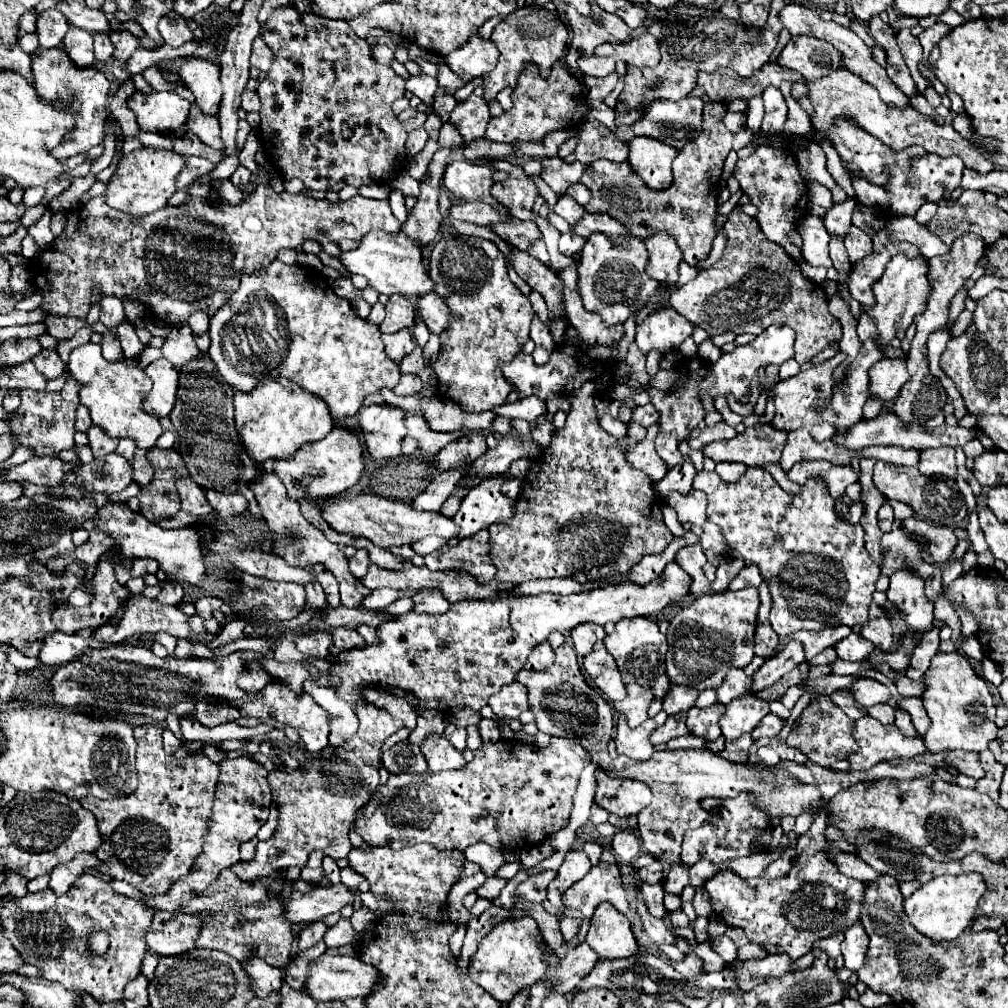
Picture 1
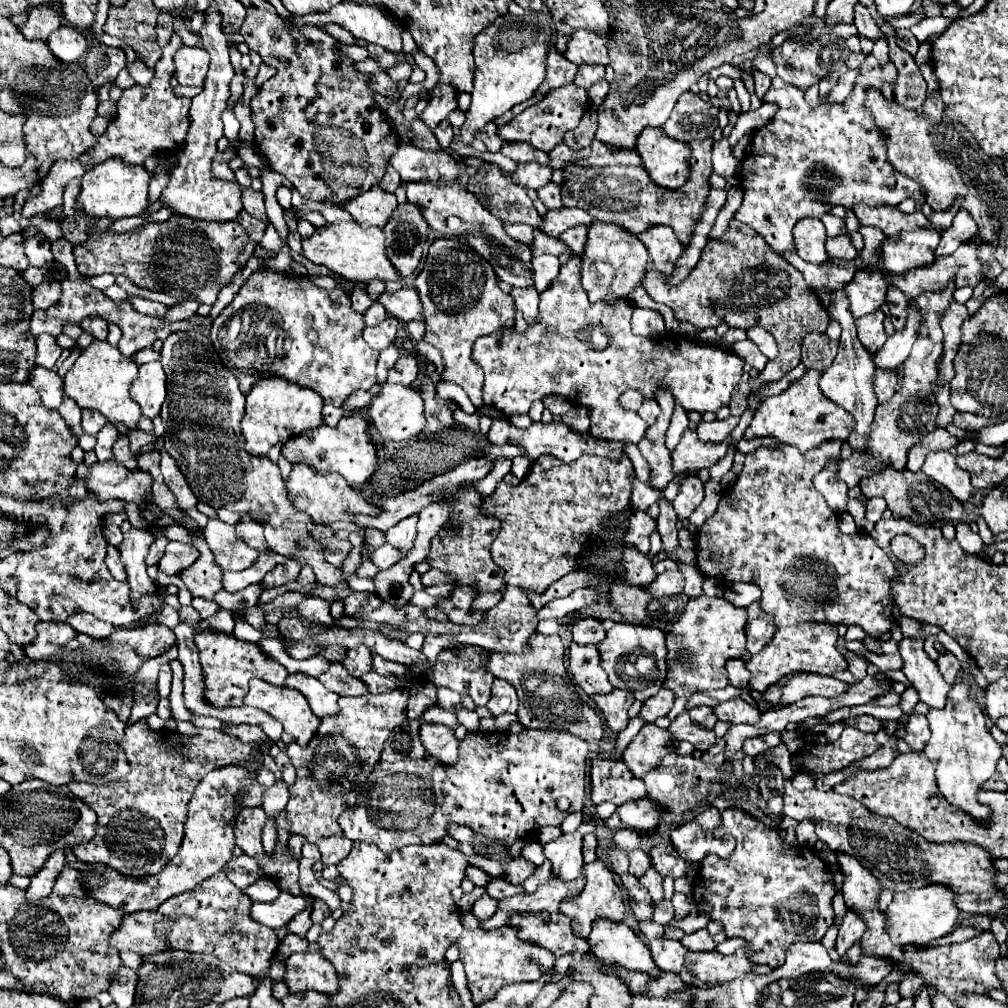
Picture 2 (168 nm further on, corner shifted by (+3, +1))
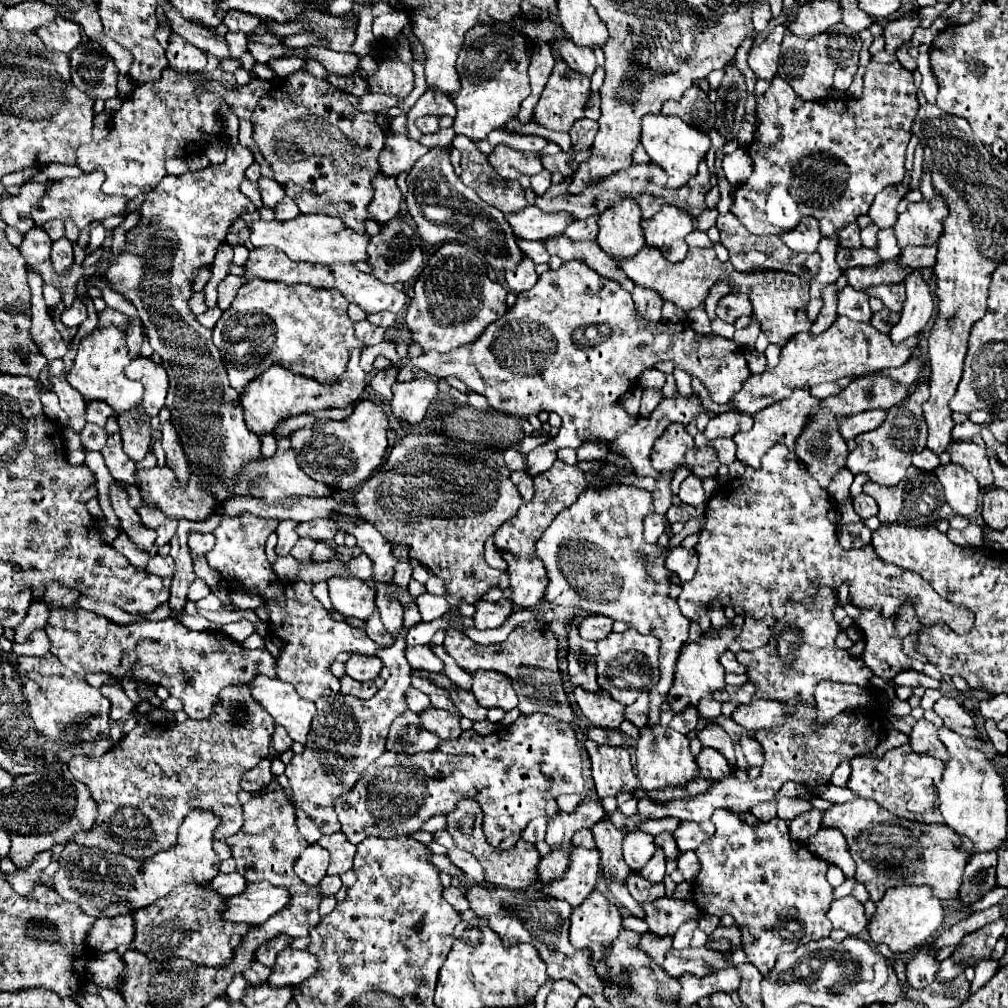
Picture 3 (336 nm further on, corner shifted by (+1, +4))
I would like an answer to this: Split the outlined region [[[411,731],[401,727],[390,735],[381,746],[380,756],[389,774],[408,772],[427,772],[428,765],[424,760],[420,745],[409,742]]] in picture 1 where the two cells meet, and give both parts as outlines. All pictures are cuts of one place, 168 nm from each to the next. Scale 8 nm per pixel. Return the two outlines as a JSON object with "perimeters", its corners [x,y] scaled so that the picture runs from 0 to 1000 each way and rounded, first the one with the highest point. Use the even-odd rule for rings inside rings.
{"perimeters":[[[[398,721],[396,724],[393,725],[393,727],[391,727],[390,729],[387,729],[378,740],[379,742],[377,745],[376,752],[379,753],[379,749],[382,746],[384,746],[384,744],[388,743],[388,741],[390,741],[392,737],[405,733],[407,728],[408,728],[408,725],[406,725],[404,721]]],[[[405,733],[392,737],[379,749],[378,755],[386,768],[399,766],[410,768],[425,765],[425,759],[421,754],[417,739],[412,739]]]]}

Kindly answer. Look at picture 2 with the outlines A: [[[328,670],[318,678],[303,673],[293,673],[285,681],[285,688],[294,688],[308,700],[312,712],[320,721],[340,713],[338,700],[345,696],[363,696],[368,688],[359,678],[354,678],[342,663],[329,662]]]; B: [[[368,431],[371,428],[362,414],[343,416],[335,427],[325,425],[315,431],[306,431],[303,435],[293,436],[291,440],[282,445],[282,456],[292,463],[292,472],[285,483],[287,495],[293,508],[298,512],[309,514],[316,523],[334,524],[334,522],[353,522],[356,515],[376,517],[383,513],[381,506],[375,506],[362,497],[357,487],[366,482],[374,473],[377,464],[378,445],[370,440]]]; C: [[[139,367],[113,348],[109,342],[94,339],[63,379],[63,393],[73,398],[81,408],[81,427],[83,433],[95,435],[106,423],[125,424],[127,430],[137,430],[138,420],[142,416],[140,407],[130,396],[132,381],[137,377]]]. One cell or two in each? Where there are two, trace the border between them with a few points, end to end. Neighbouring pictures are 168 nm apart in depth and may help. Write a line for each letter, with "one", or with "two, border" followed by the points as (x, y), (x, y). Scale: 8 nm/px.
A: two, border (316, 679), (328, 688), (340, 696)
B: two, border (293, 465), (304, 462), (320, 472), (336, 471), (348, 484), (356, 487)
C: two, border (81, 409), (96, 410), (107, 422)

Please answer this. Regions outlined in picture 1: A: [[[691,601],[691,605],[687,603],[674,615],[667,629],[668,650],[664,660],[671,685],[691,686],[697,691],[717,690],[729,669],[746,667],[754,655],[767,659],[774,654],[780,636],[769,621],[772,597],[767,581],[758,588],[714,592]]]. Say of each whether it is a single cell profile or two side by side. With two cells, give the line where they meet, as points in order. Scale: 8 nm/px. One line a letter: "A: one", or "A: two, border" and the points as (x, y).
A: two, border (758, 588), (759, 606), (755, 614), (752, 642), (754, 654)

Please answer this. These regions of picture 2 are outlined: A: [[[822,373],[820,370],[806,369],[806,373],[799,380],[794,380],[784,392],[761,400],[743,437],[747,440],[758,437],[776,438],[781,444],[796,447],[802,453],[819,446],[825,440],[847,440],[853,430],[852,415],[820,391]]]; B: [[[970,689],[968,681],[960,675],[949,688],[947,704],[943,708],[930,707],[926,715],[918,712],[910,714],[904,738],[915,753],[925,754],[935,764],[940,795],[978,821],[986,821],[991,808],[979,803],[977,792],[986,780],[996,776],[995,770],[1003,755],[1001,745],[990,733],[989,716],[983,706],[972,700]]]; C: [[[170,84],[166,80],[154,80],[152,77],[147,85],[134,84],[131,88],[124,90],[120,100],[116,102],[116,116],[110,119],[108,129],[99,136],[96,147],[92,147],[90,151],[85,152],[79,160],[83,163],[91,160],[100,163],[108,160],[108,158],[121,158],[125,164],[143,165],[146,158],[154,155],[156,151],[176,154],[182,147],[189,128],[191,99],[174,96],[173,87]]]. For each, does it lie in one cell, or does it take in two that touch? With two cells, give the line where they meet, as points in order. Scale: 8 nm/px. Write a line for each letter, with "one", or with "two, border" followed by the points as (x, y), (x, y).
A: one
B: two, border (926, 715), (925, 718), (928, 722), (930, 734), (923, 746), (923, 752)
C: one

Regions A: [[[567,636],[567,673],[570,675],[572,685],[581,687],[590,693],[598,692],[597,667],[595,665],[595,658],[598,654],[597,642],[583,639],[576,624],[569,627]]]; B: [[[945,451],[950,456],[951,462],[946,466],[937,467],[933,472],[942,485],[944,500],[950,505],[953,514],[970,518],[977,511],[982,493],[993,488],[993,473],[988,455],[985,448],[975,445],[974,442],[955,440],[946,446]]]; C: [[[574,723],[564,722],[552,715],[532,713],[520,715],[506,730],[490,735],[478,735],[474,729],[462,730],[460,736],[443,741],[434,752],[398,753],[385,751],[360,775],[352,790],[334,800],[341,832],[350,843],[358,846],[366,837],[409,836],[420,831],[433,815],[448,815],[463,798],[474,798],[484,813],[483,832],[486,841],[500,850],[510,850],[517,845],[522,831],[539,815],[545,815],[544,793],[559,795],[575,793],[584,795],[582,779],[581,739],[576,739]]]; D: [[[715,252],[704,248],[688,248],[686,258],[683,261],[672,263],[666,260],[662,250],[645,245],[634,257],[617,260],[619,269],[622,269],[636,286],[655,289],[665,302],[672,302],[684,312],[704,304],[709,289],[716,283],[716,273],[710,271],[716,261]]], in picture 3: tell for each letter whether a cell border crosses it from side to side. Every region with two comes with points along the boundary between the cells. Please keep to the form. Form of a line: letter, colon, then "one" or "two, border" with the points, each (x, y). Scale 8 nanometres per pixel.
A: one
B: two, border (950, 462), (958, 464), (969, 472), (982, 492)
C: one
D: one

